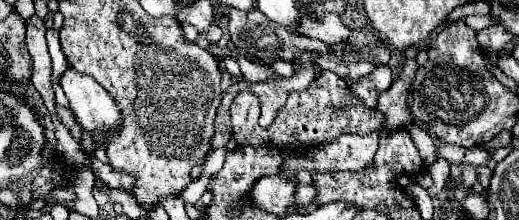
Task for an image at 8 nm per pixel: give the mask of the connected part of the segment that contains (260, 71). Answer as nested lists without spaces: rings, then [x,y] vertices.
[[[233,54],[233,58],[239,62],[241,66],[241,72],[243,72],[243,78],[245,80],[251,80],[251,82],[259,82],[259,80],[269,80],[271,76],[275,76],[273,70],[269,70],[267,66],[261,66],[261,64],[255,64],[247,58],[243,58],[241,54]]]

